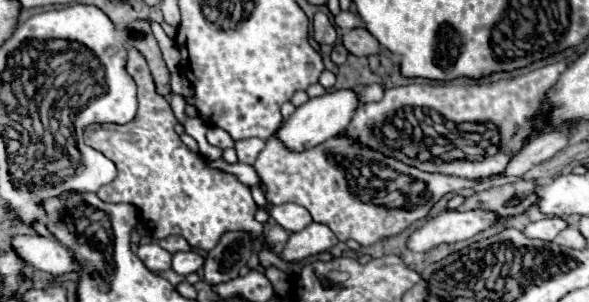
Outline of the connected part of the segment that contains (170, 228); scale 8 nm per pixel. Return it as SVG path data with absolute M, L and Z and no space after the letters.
M132 48L128 50L128 72L134 78L136 86L138 86L138 114L136 120L132 120L132 124L102 124L100 128L90 128L86 132L86 144L92 144L92 148L104 152L110 160L114 160L116 168L118 168L118 176L116 180L112 180L112 184L106 184L104 188L100 188L98 198L110 204L134 204L140 210L142 220L146 222L146 226L152 232L154 240L162 240L168 236L182 236L188 240L188 244L192 248L202 248L206 252L210 252L220 238L226 232L246 232L252 240L264 240L264 226L260 222L254 220L254 212L258 210L258 206L254 204L252 196L250 196L250 188L244 188L244 184L240 184L234 176L228 176L224 172L208 172L208 168L204 168L204 160L200 154L192 154L180 140L180 136L174 132L176 126L176 118L172 114L170 104L156 94L150 70L146 60Z

